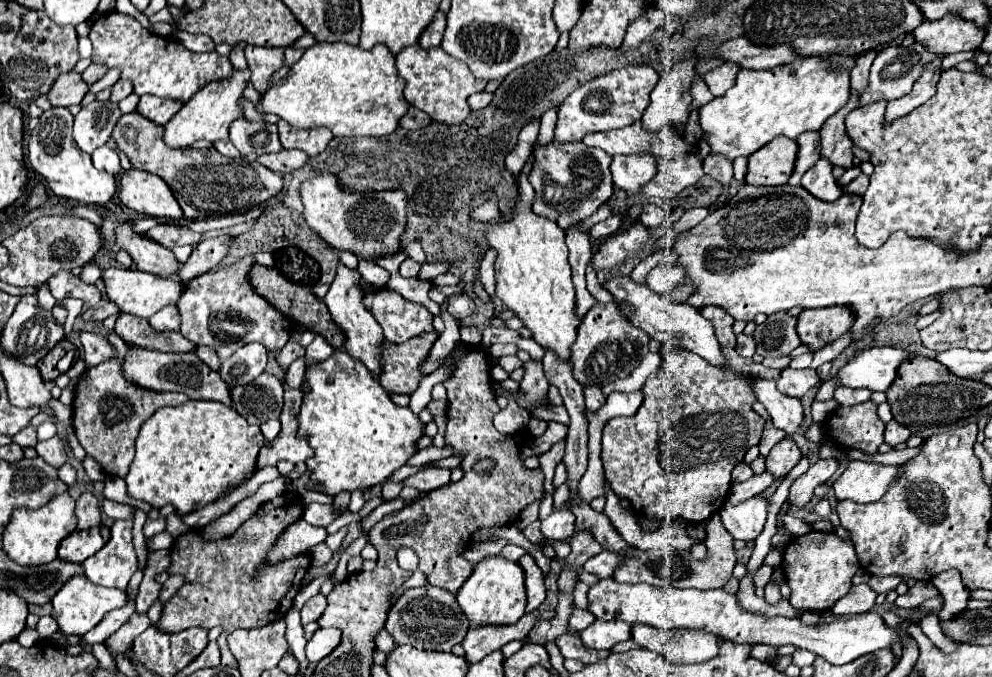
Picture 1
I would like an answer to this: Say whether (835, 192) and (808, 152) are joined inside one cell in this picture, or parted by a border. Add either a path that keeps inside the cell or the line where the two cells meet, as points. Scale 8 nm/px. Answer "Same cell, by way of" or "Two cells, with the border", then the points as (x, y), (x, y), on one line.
Two cells, with the border (800, 185), (800, 181), (803, 177), (803, 174), (805, 174), (807, 170), (810, 170), (819, 161), (819, 158), (822, 155)

